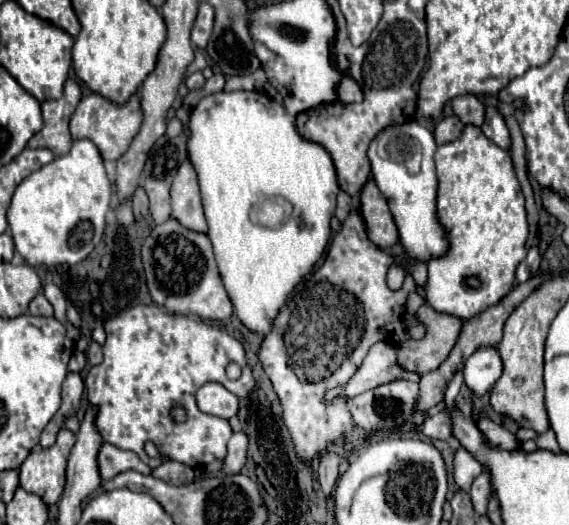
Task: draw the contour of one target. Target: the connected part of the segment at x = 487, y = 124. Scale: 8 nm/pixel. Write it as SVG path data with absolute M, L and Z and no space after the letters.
M488 107L488 109L486 109L486 121L484 121L484 125L482 125L482 133L484 133L490 141L494 141L498 147L510 151L510 147L512 147L510 131L508 131L508 127L506 127L506 123L504 123L504 117L502 117L494 107Z

